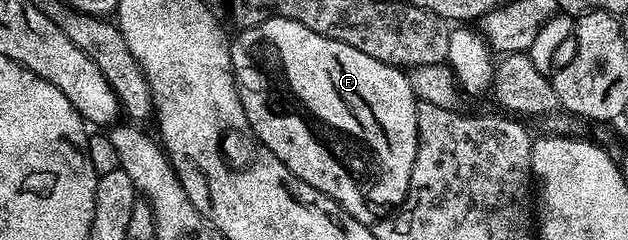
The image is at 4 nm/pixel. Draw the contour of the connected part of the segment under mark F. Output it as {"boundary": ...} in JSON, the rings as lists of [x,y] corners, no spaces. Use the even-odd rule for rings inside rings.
{"boundary":[[[270,17],[256,26],[249,26],[239,31],[237,38],[230,42],[232,51],[232,75],[236,77],[236,87],[242,100],[242,108],[246,112],[246,120],[250,120],[250,128],[258,136],[260,143],[294,176],[298,176],[306,184],[318,188],[327,198],[332,198],[347,212],[351,218],[356,218],[365,224],[375,223],[389,212],[395,211],[404,202],[410,188],[410,178],[414,172],[414,162],[418,152],[418,116],[416,115],[416,94],[408,79],[408,74],[399,66],[391,66],[382,60],[374,60],[374,56],[366,56],[366,52],[358,52],[358,48],[350,48],[342,40],[334,40],[306,28],[306,24],[295,22],[289,18]]]}

